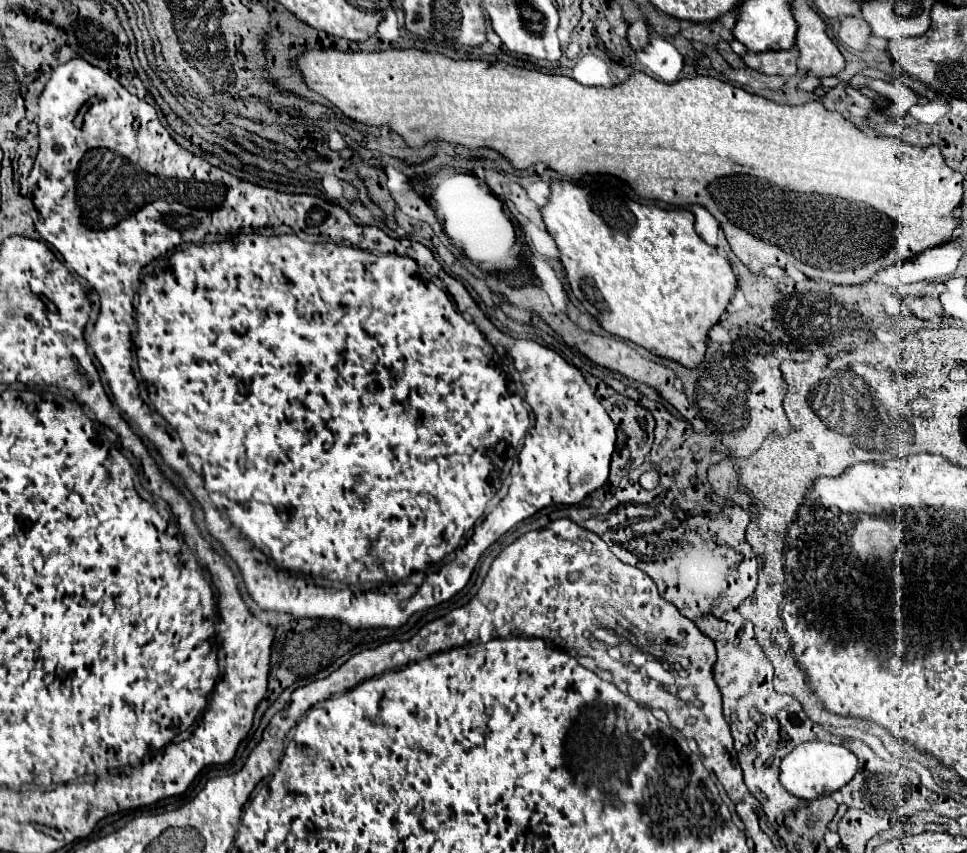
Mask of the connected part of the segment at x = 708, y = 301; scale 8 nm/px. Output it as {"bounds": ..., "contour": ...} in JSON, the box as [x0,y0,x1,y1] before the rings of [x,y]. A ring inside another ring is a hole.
{"bounds":[540,177,736,367],"contour":[[[592,177],[590,181],[582,181],[582,183],[572,183],[572,181],[552,181],[550,183],[550,197],[548,197],[548,203],[540,209],[542,211],[542,217],[544,217],[544,223],[546,223],[546,229],[548,233],[554,237],[558,249],[560,249],[560,261],[566,269],[566,277],[568,277],[568,283],[572,287],[572,293],[576,295],[576,299],[586,307],[588,313],[592,313],[598,323],[612,335],[616,337],[622,337],[622,339],[628,339],[636,345],[642,345],[646,347],[648,351],[652,351],[654,355],[660,355],[660,357],[666,357],[666,359],[674,359],[678,361],[680,365],[684,367],[696,367],[702,359],[704,359],[704,351],[706,351],[706,335],[708,335],[708,329],[718,323],[720,315],[726,311],[728,303],[730,303],[730,297],[736,289],[736,275],[732,273],[732,267],[730,263],[718,255],[716,247],[708,247],[694,231],[694,215],[690,211],[684,211],[684,209],[672,209],[672,211],[666,211],[666,209],[660,209],[656,205],[642,205],[634,199],[630,199],[614,181],[610,179],[602,179],[602,177]]]}

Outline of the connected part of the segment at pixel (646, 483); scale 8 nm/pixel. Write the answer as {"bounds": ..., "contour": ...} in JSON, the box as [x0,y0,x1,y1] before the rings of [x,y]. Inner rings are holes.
{"bounds":[640,469,660,491],"contour":[[[654,469],[642,473],[642,477],[640,477],[640,485],[642,485],[646,491],[652,491],[654,487],[658,487],[658,483],[660,483],[660,473],[654,471]]]}

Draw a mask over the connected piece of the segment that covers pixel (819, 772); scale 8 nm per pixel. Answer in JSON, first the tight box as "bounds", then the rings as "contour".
{"bounds":[780,741,858,799],"contour":[[[808,741],[804,745],[794,747],[780,765],[780,781],[788,793],[800,799],[818,799],[824,795],[832,795],[842,789],[858,771],[858,759],[844,745],[834,745],[826,741]]]}

